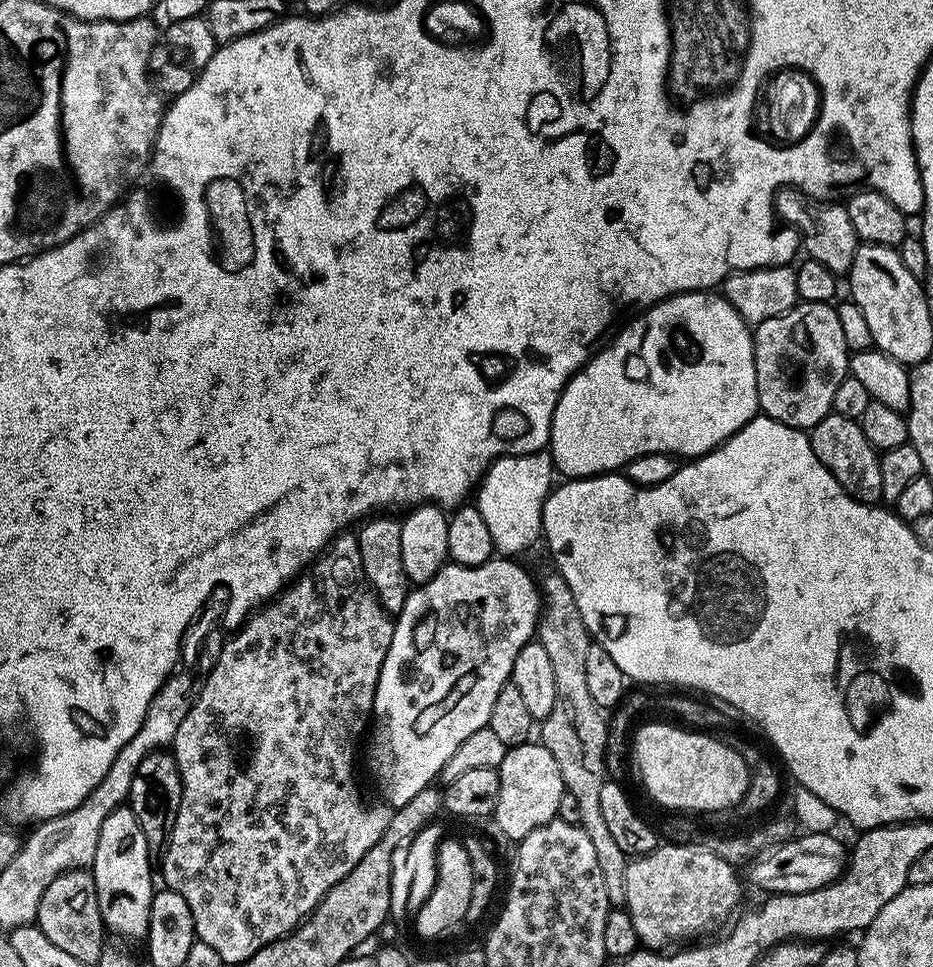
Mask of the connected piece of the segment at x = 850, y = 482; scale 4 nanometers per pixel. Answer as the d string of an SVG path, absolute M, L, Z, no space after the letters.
M830 414L822 418L822 422L810 429L810 439L814 454L818 454L818 462L834 474L838 486L846 490L855 500L864 504L879 505L882 500L882 466L880 453L874 446L870 446L866 434L862 434L859 420L851 420L845 416Z

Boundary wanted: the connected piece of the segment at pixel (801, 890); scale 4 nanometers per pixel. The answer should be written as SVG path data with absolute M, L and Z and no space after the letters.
M804 832L793 840L780 844L751 861L747 865L748 880L764 894L785 896L786 894L806 894L810 890L822 890L843 874L848 866L849 845L843 844L832 832Z

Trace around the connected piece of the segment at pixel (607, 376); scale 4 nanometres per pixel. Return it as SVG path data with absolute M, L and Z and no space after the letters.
M712 290L682 292L679 296L670 296L667 300L658 302L652 308L643 309L639 315L637 320L635 318L629 319L615 333L617 336L613 344L605 343L579 372L572 375L568 385L565 386L558 398L556 409L552 415L550 455L553 465L559 471L561 468L566 474L565 477L583 478L585 476L612 474L623 469L624 465L629 464L631 460L642 454L666 452L677 458L705 456L707 452L712 452L721 444L725 444L735 432L742 430L742 426L746 426L758 414L760 403L758 402L758 382L754 370L753 333L750 331L750 325L741 318L738 310L734 310L734 306L724 295L717 294Z

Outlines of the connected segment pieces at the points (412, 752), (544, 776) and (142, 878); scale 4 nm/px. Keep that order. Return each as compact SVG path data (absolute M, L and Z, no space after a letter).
M493 558L482 566L467 568L449 562L442 570L438 570L438 574L434 574L434 578L430 578L430 582L413 587L409 591L406 606L395 617L390 650L386 650L386 662L382 662L382 674L378 678L378 686L374 694L372 707L374 719L370 724L372 741L368 744L368 768L372 771L372 780L376 783L377 790L380 791L379 799L389 808L395 810L406 806L410 798L415 798L421 790L426 790L439 777L442 766L450 762L450 754L454 754L454 750L458 750L458 746L462 746L462 742L466 742L466 738L470 738L474 730L482 730L488 726L490 709L498 698L498 690L502 690L502 686L511 681L514 658L518 658L518 650L522 650L522 646L533 643L540 623L542 592L537 581L536 584L532 581L531 574L522 565L516 563L520 562L512 558Z
M529 742L509 747L498 771L500 781L494 821L506 839L519 842L530 834L530 830L538 830L538 826L546 826L546 822L559 817L560 803L565 794L564 783L558 762L554 762L554 754L550 754L544 744Z
M127 806L115 808L110 818L102 822L102 830L98 833L98 850L94 853L90 869L105 929L111 935L112 932L116 935L113 937L125 941L143 941L147 937L154 895L152 864L154 857L148 853L146 834L142 834L142 826L138 818L134 818L134 810Z

